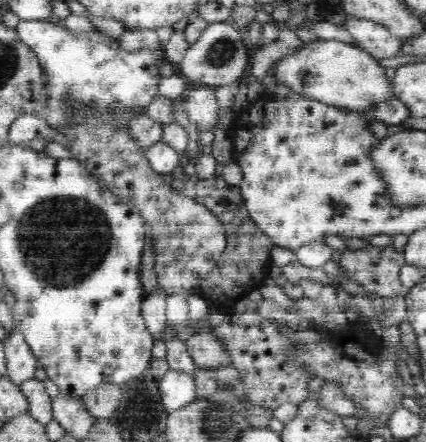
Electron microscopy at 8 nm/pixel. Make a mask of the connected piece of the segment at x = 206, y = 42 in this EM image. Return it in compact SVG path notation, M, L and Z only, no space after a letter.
M225 21L209 23L198 40L188 47L178 72L195 86L206 85L228 93L249 72L252 52L246 51L245 39L237 28Z

